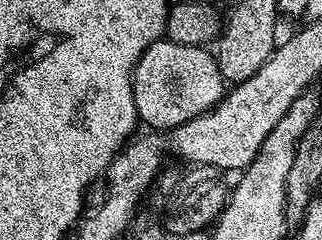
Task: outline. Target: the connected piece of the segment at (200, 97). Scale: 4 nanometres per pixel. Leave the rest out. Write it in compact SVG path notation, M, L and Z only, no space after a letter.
M166 38L155 40L143 51L131 79L135 114L142 123L153 127L150 129L169 132L223 100L227 81L220 72L218 59L207 51L202 45L185 46Z

